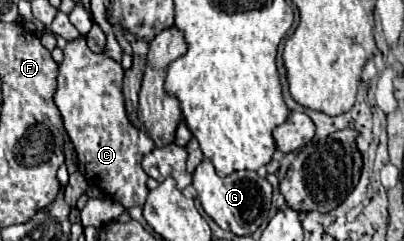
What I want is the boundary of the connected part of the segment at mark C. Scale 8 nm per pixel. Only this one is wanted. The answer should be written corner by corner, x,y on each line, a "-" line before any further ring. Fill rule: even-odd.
80,36
66,42
64,60
58,70
54,102
64,118
64,128
74,144
78,164
84,168
88,182
98,186
110,196
110,200
120,202
124,208
142,206
150,190
146,186
148,174
142,170
140,162
144,154
154,150
154,142
144,130
134,128
126,116
122,94
124,68
104,52
92,52
86,38

